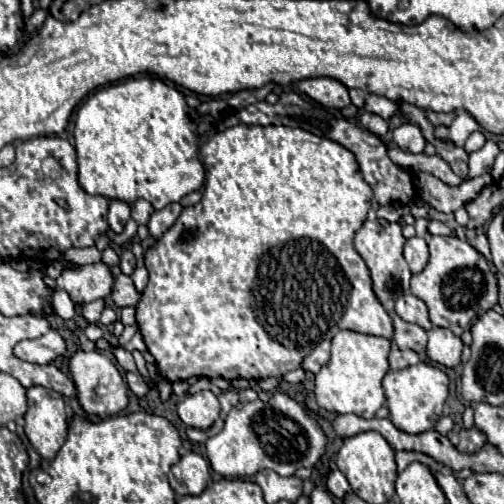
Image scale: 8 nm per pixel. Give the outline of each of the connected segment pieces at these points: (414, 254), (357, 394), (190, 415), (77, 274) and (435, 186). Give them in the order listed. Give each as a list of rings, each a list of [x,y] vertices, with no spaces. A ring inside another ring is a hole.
[[[421,237],[407,239],[405,241],[405,259],[407,259],[407,265],[413,273],[421,273],[423,267],[427,265],[427,259],[429,259],[427,243]]]
[[[339,331],[331,339],[329,363],[325,367],[321,367],[321,371],[315,375],[315,399],[317,399],[319,407],[323,407],[329,413],[337,413],[337,415],[355,413],[363,419],[375,417],[377,409],[385,405],[385,393],[383,393],[383,387],[381,387],[381,379],[389,371],[389,361],[387,361],[389,349],[391,349],[391,341],[385,339],[385,337],[363,335],[363,333],[355,333],[355,331]]]
[[[203,391],[203,393],[187,395],[179,403],[177,413],[185,425],[205,431],[219,419],[221,405],[219,405],[219,399],[211,391]]]
[[[67,263],[57,279],[45,275],[45,283],[55,291],[67,291],[71,301],[81,307],[95,299],[103,299],[111,293],[113,275],[105,263],[75,265]]]
[[[417,173],[417,183],[419,183],[419,191],[421,191],[421,199],[431,205],[437,211],[443,213],[453,213],[459,207],[467,205],[469,201],[473,201],[483,187],[487,187],[493,181],[493,177],[481,175],[475,179],[467,179],[457,187],[451,187],[447,183],[443,183],[441,179],[433,177],[431,173]]]

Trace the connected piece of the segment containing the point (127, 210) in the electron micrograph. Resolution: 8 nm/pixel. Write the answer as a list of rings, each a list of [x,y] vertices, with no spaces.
[[[113,199],[113,201],[109,203],[109,217],[107,217],[107,221],[109,221],[109,227],[111,227],[115,233],[121,233],[121,231],[123,231],[123,227],[125,227],[125,223],[127,223],[129,217],[131,217],[131,207],[129,207],[129,203],[117,201],[117,199]]]

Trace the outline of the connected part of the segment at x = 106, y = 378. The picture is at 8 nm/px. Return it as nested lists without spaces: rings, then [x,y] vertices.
[[[77,351],[69,361],[69,373],[77,385],[79,391],[79,403],[85,413],[97,415],[97,417],[109,417],[117,415],[127,407],[127,383],[121,377],[119,369],[99,351]]]

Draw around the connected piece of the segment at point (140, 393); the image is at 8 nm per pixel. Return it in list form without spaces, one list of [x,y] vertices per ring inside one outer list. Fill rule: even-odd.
[[[127,373],[127,383],[129,383],[129,389],[131,389],[137,397],[145,397],[147,391],[149,391],[147,381],[145,381],[139,373]]]

